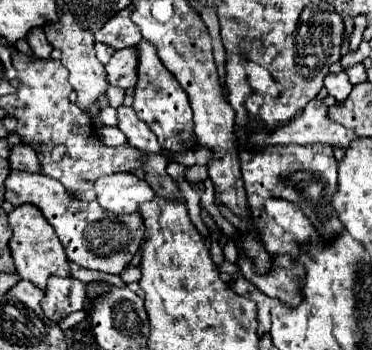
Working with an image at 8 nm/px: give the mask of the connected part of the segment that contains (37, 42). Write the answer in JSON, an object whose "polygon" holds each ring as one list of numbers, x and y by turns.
{"polygon":[[34,27,34,29,30,29,26,41,28,41,28,45,32,47,32,51,34,51,36,57,42,57,42,59,48,59,48,57,50,57,52,45,48,43,48,39,46,39,42,27]]}

